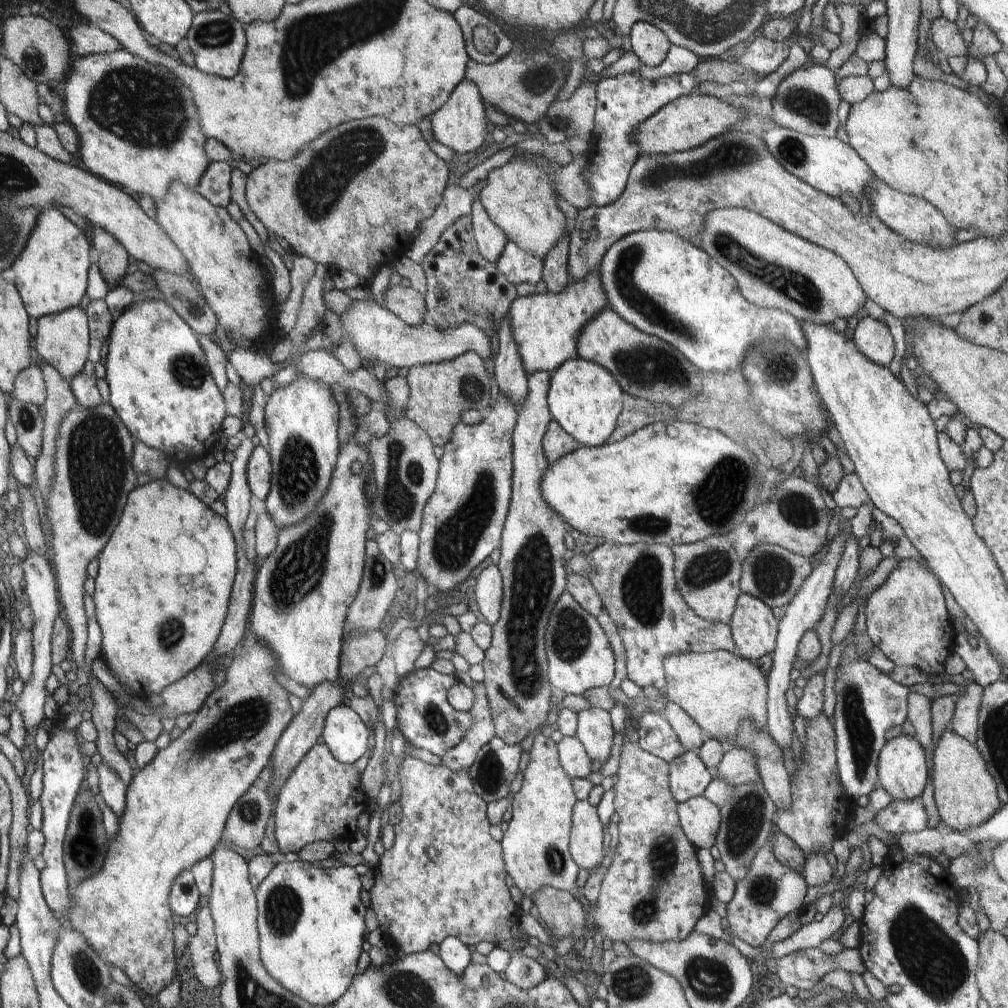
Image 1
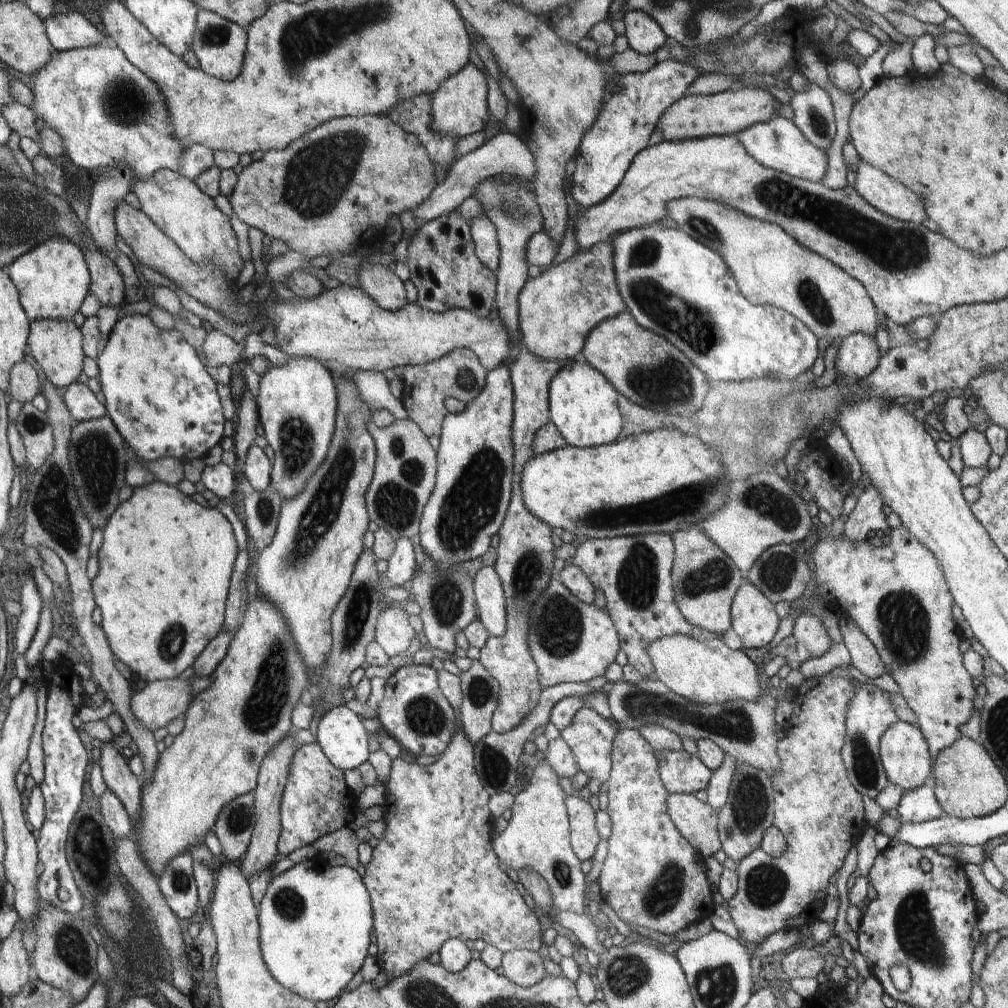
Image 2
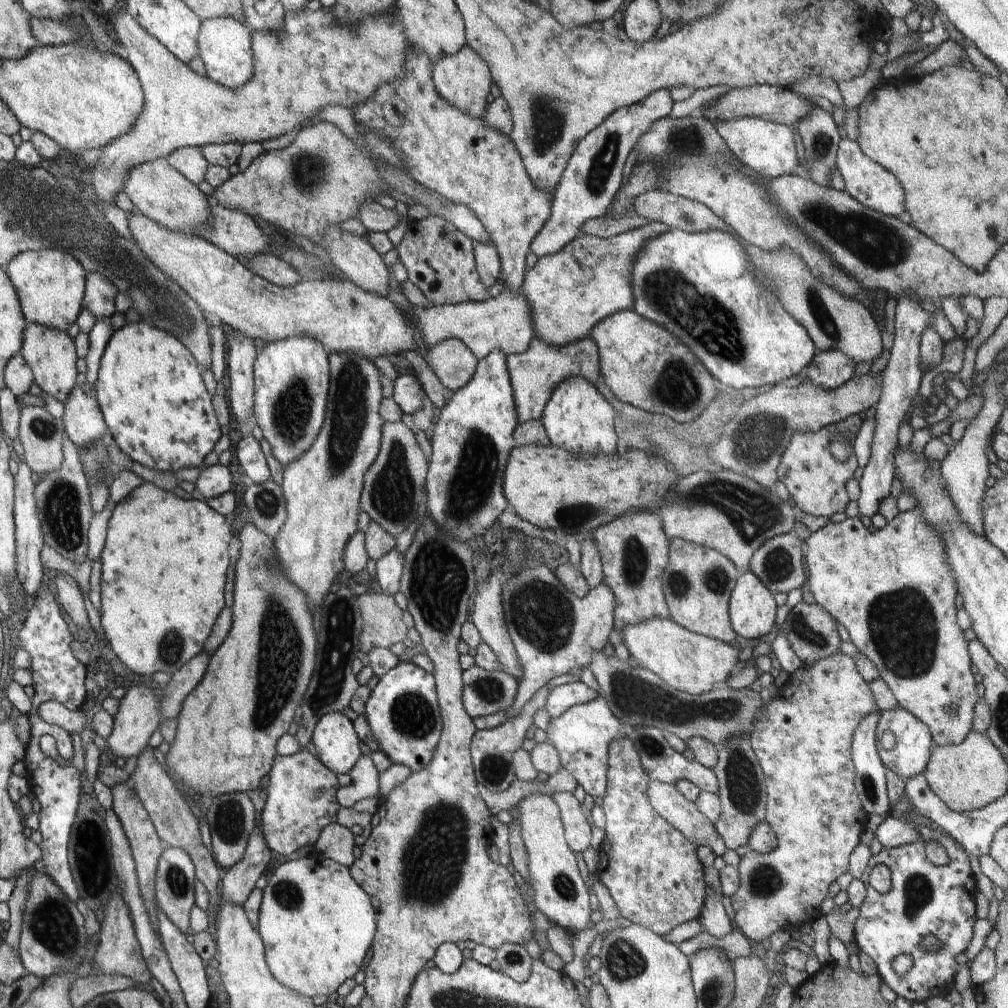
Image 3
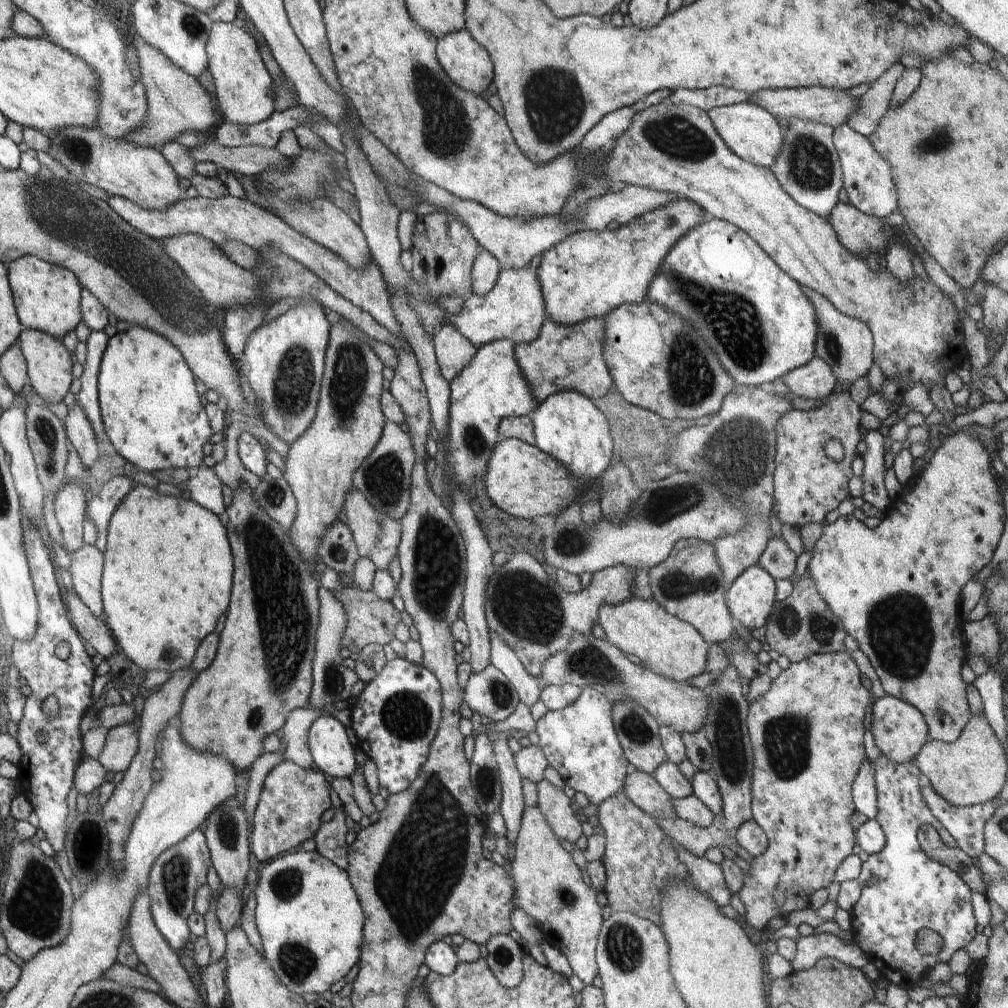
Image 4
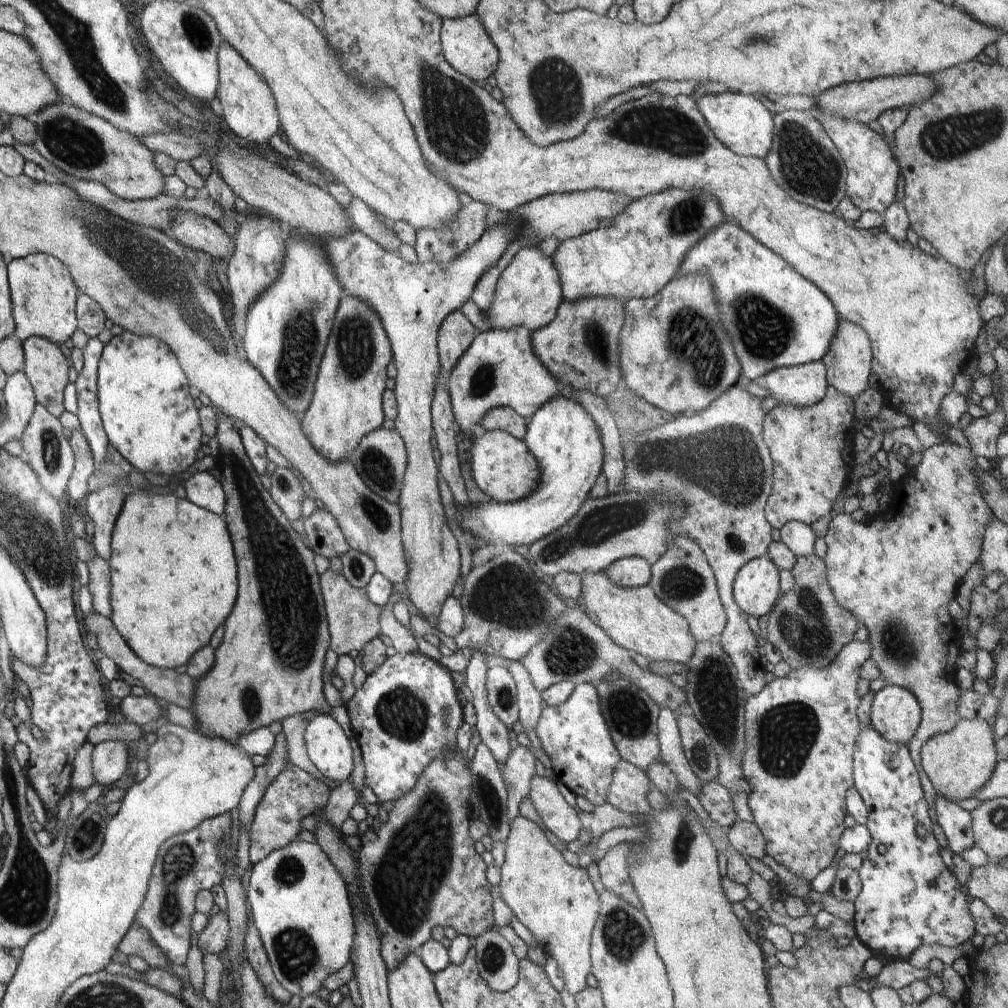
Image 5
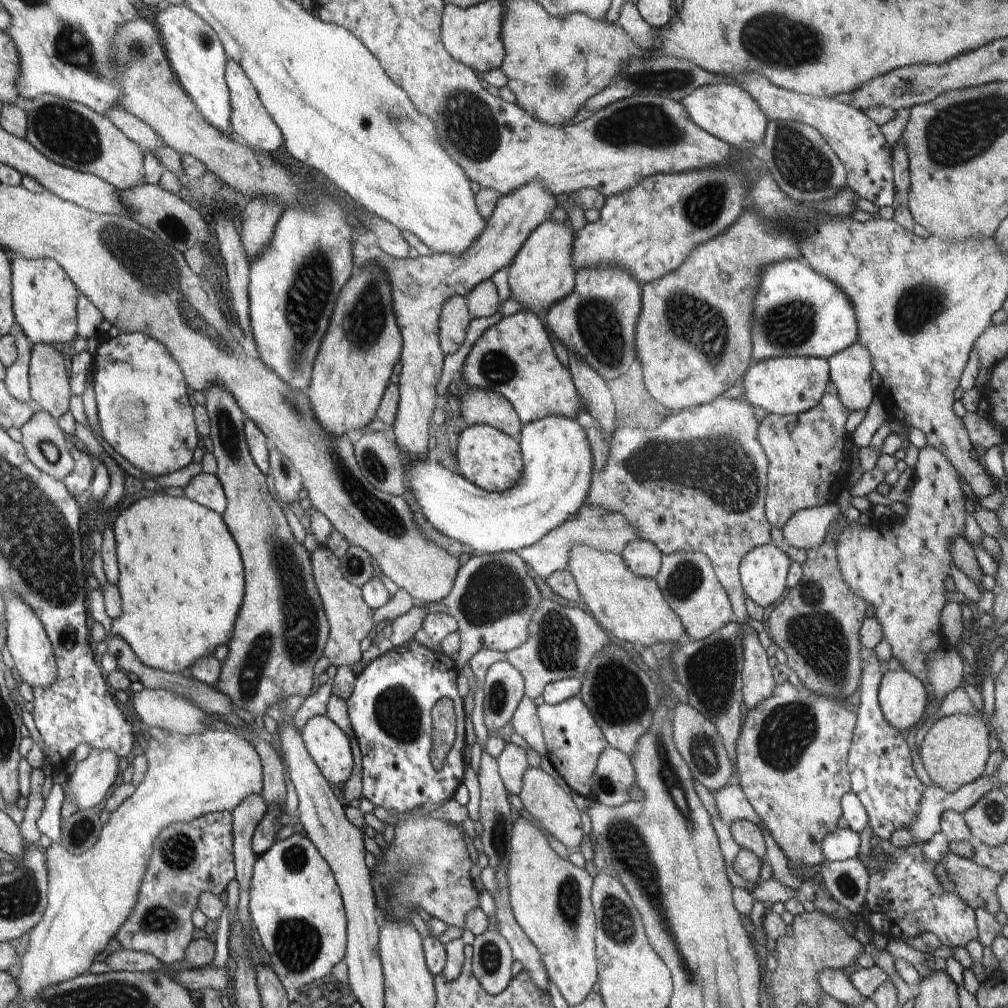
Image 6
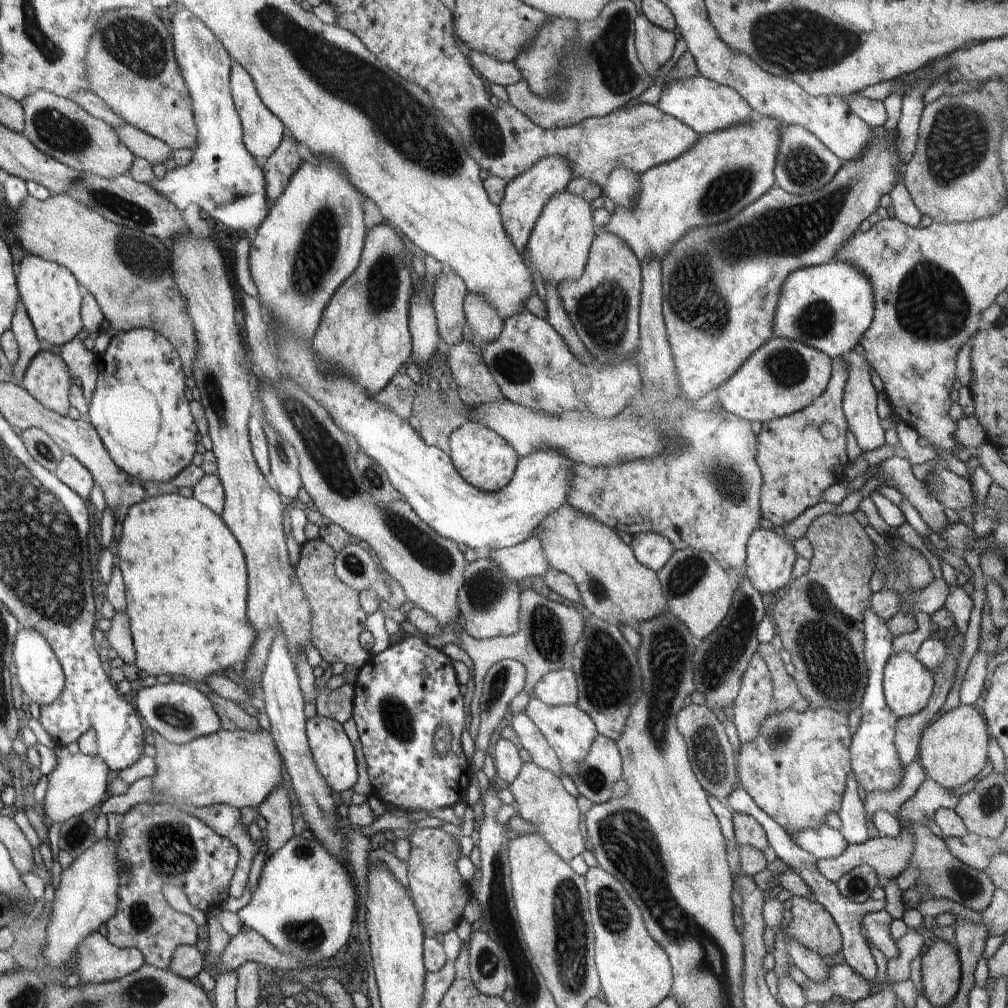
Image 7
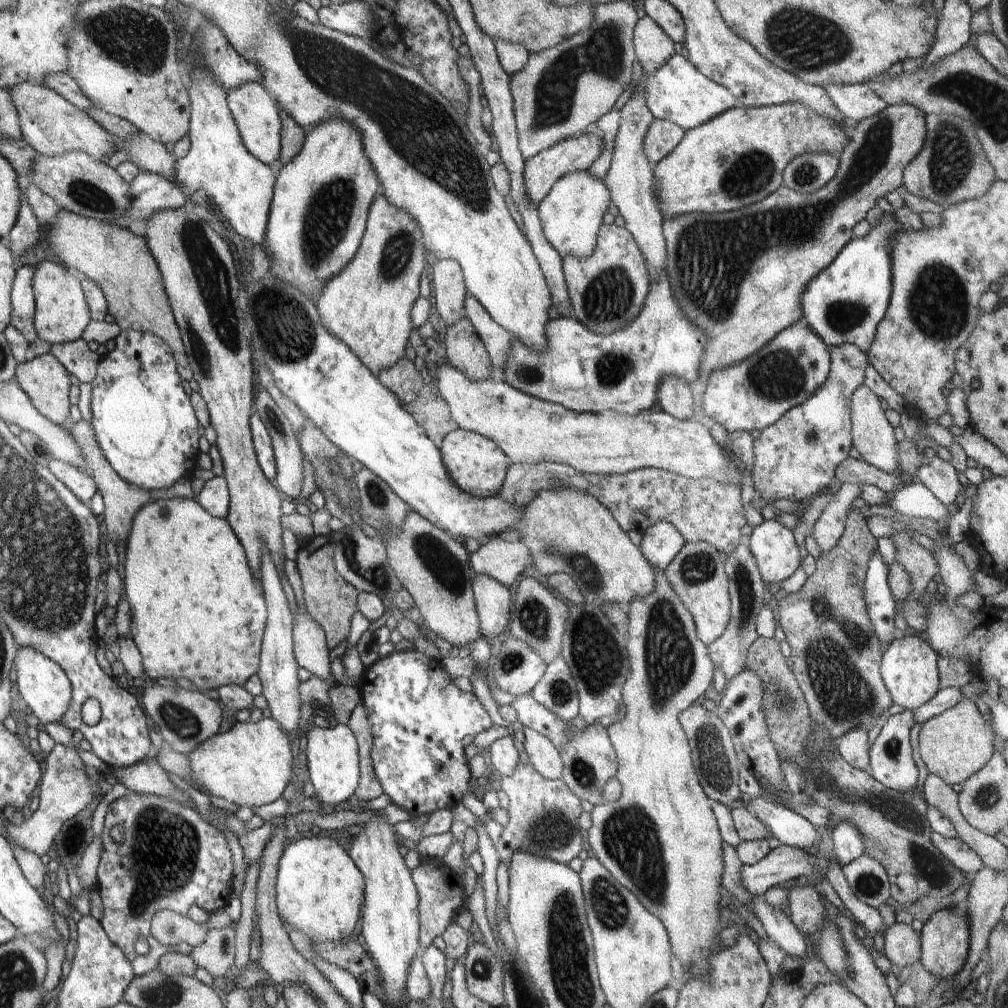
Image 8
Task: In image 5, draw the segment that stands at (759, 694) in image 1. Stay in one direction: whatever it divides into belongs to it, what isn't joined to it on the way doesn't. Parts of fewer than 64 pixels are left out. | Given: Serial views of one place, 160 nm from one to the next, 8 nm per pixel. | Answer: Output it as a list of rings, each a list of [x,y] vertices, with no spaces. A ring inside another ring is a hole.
[[[604,570],[581,575],[581,594],[592,622],[595,622],[596,626],[602,628],[618,646],[625,648],[628,652],[642,654],[649,661],[672,660],[676,664],[686,664],[693,657],[697,640],[690,632],[688,621],[666,606],[654,594],[652,587],[646,585],[629,589],[616,586]]]

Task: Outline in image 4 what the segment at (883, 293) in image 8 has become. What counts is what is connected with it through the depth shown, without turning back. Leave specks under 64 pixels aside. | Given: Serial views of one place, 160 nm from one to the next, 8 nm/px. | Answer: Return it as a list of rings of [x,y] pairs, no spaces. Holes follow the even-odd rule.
[[[708,217],[704,222],[695,226],[692,230],[689,230],[686,234],[683,234],[660,263],[659,269],[650,281],[646,300],[667,308],[675,315],[684,318],[692,324],[692,327],[696,328],[696,332],[698,332],[698,334],[708,342],[708,346],[714,350],[718,362],[722,364],[722,368],[733,378],[736,385],[755,388],[759,387],[760,384],[764,384],[764,382],[780,382],[780,378],[785,374],[805,365],[814,356],[818,325],[813,304],[803,293],[800,284],[793,278],[790,278],[790,276],[774,262],[774,259],[770,258],[768,254],[754,242],[751,236],[748,236],[743,230],[740,230],[740,228],[729,222]]]

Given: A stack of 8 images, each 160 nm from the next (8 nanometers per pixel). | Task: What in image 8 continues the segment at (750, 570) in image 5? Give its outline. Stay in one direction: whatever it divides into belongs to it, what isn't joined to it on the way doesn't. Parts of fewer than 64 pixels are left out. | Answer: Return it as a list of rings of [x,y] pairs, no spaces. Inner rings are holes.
[[[776,520],[755,526],[747,542],[766,584],[790,578],[802,562],[793,532]]]

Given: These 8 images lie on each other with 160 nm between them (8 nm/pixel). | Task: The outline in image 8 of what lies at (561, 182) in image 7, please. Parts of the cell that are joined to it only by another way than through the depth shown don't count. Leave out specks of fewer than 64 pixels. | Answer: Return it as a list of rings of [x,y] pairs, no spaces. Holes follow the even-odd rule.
[[[592,128],[586,133],[569,137],[546,150],[541,150],[536,156],[527,159],[524,165],[523,179],[525,193],[529,196],[533,206],[539,206],[558,179],[573,172],[588,171],[592,162],[600,156],[603,148],[602,133],[598,129]]]

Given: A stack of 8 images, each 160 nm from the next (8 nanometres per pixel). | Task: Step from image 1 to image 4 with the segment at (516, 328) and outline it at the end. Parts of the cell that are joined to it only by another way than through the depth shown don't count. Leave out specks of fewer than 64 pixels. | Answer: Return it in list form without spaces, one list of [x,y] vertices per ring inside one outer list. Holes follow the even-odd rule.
[[[682,198],[637,216],[627,225],[609,231],[576,231],[542,256],[535,270],[541,286],[549,319],[560,325],[575,325],[586,319],[604,318],[611,310],[625,304],[640,304],[646,300],[647,290],[660,263],[679,238],[706,220],[705,210],[692,200]]]

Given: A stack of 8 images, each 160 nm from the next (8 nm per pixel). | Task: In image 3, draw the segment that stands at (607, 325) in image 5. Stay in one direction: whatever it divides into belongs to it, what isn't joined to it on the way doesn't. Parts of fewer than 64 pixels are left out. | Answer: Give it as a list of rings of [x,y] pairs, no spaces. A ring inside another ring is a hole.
[[[589,335],[560,346],[552,346],[535,336],[524,353],[507,356],[507,366],[515,395],[518,423],[539,420],[552,392],[566,378],[584,378],[590,386],[594,386],[596,390],[602,390],[602,394],[606,393],[607,386],[600,372],[598,346]]]

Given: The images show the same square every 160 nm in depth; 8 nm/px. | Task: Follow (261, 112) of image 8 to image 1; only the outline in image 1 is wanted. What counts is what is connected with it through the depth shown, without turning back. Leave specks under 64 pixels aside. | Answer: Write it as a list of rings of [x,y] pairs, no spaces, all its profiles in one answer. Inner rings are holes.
[[[219,10],[196,13],[186,41],[195,57],[195,68],[205,74],[232,79],[240,73],[240,64],[246,51],[245,31],[242,23]]]

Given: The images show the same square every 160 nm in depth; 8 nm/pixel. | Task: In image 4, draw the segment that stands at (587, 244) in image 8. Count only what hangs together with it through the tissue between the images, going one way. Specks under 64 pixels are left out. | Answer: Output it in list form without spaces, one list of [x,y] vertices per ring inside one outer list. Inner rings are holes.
[[[529,266],[521,269],[502,269],[496,286],[488,294],[466,296],[462,310],[454,314],[446,312],[442,325],[454,325],[477,349],[500,339],[511,340],[514,344],[528,344],[536,340],[547,312],[535,270]]]

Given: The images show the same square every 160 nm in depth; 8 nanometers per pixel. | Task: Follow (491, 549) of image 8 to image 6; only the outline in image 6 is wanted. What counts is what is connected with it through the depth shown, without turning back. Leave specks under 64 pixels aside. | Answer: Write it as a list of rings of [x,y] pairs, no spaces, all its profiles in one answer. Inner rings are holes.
[[[582,505],[575,517],[563,522],[557,529],[545,534],[536,544],[517,549],[516,554],[530,566],[538,576],[548,578],[552,573],[564,570],[569,565],[569,552],[574,545],[586,545],[593,549],[621,555],[627,544],[638,539],[628,519],[620,513],[609,513],[592,505]]]

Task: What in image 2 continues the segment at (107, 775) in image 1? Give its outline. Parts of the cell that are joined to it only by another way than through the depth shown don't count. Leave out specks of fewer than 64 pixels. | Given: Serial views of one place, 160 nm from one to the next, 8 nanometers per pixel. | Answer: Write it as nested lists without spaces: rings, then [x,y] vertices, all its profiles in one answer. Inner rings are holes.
[[[108,790],[104,796],[99,798],[99,806],[104,823],[113,834],[113,840],[132,836],[132,825],[128,812],[124,810],[116,794]]]

